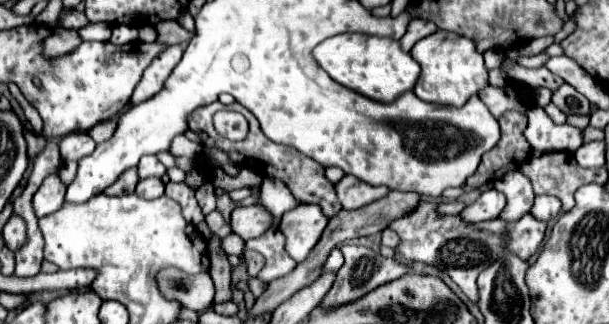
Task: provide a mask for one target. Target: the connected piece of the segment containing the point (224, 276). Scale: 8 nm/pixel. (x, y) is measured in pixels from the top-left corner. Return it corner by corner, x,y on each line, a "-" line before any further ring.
212,237
208,243
210,253
210,275
216,285
214,303
224,303
232,299
232,265
226,261
226,253
220,249
220,239

